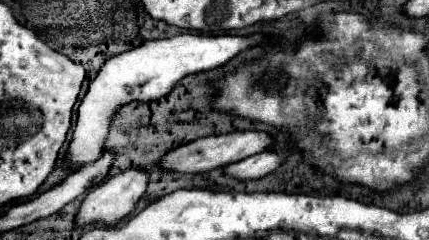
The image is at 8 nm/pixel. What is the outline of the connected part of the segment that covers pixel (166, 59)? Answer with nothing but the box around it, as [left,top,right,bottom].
[66,33,264,171]

